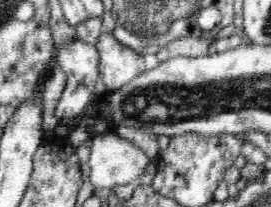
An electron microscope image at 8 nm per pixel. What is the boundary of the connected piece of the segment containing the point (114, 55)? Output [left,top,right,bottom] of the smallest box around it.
[95,30,145,92]

